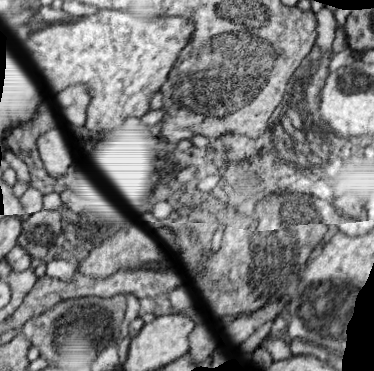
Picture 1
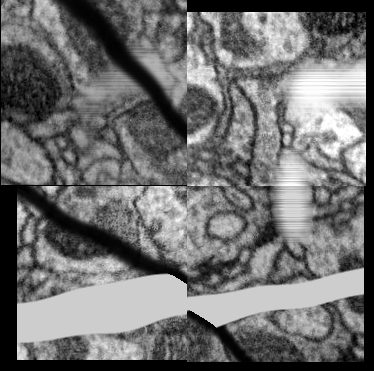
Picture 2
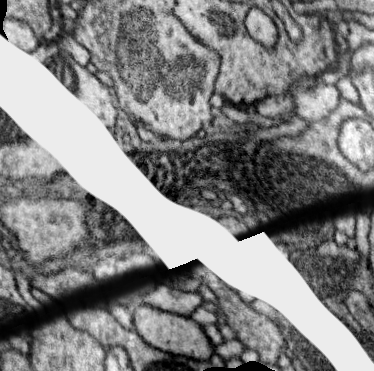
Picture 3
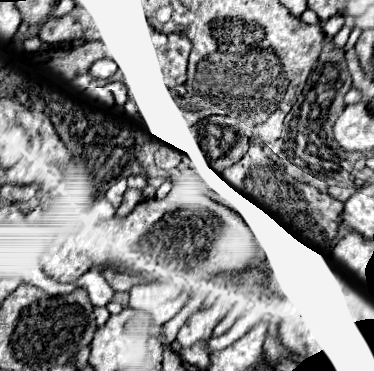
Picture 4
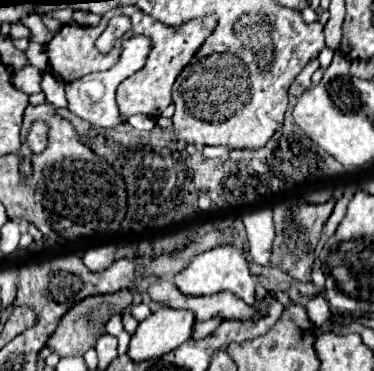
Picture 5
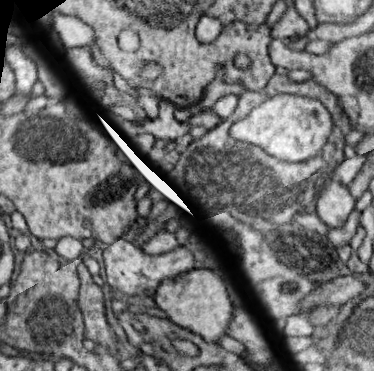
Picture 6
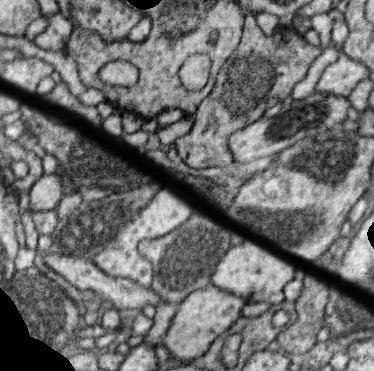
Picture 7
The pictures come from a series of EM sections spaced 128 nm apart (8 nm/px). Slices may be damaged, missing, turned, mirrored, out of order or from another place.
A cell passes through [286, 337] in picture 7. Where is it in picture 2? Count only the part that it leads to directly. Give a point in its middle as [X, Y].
[264, 95]

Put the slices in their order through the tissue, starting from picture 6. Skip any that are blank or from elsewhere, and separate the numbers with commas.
6, 7, 2, 3, 5, 1, 4

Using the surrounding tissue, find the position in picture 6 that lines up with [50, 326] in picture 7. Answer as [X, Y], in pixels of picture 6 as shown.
[335, 347]

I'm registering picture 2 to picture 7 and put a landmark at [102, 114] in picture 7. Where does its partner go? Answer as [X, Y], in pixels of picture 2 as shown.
[232, 266]

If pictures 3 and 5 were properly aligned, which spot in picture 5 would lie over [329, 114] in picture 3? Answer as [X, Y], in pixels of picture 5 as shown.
[69, 113]

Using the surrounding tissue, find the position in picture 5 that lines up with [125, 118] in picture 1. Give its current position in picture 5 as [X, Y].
[138, 116]

